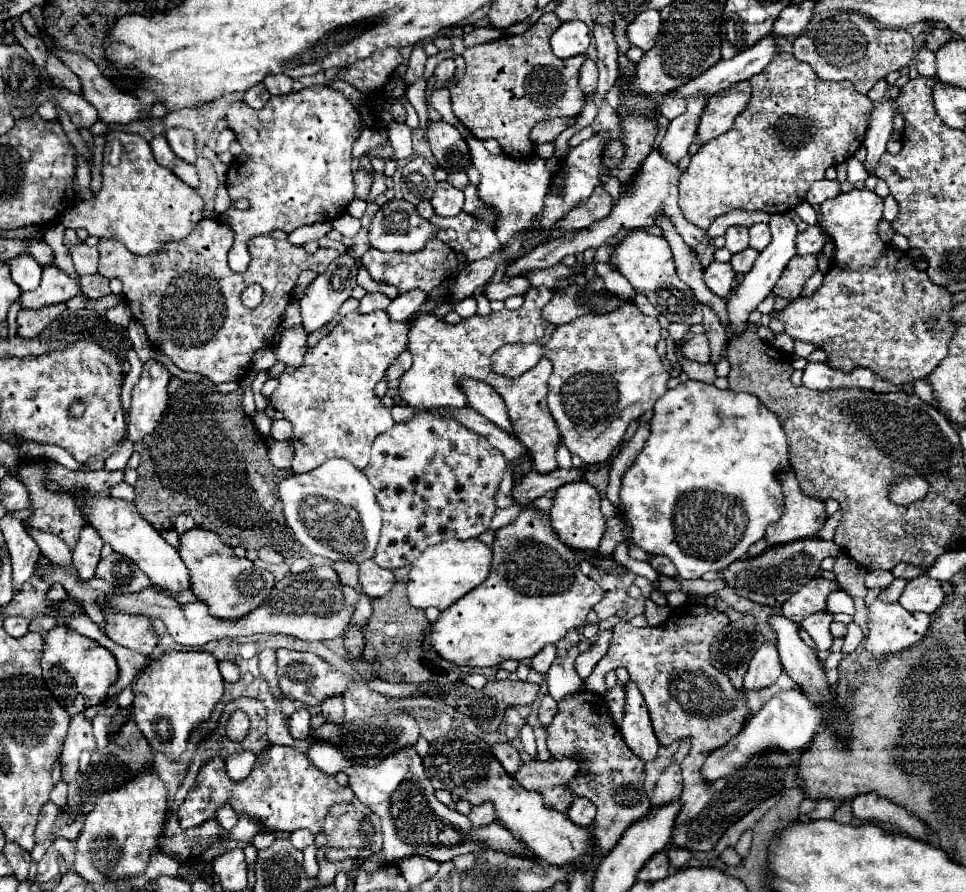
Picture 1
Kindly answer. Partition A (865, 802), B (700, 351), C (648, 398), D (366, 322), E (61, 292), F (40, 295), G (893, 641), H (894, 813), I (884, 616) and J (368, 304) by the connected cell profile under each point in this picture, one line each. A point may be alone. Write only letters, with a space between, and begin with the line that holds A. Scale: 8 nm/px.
A H
B
C
D
E F
G I
J

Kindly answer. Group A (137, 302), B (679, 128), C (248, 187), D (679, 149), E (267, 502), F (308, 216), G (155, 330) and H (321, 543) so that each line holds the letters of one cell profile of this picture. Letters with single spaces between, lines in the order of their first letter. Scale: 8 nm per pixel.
A G
B D
C F
E
H

